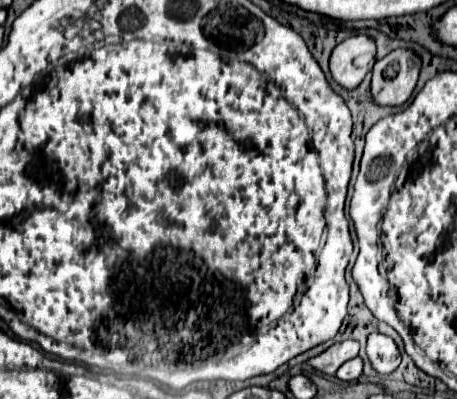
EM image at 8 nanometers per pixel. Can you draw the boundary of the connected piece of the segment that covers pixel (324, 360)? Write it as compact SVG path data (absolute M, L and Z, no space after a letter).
M343 340L343 342L337 342L337 344L329 346L323 354L311 358L309 364L315 370L333 376L343 362L355 358L357 354L359 354L359 342L357 340Z

